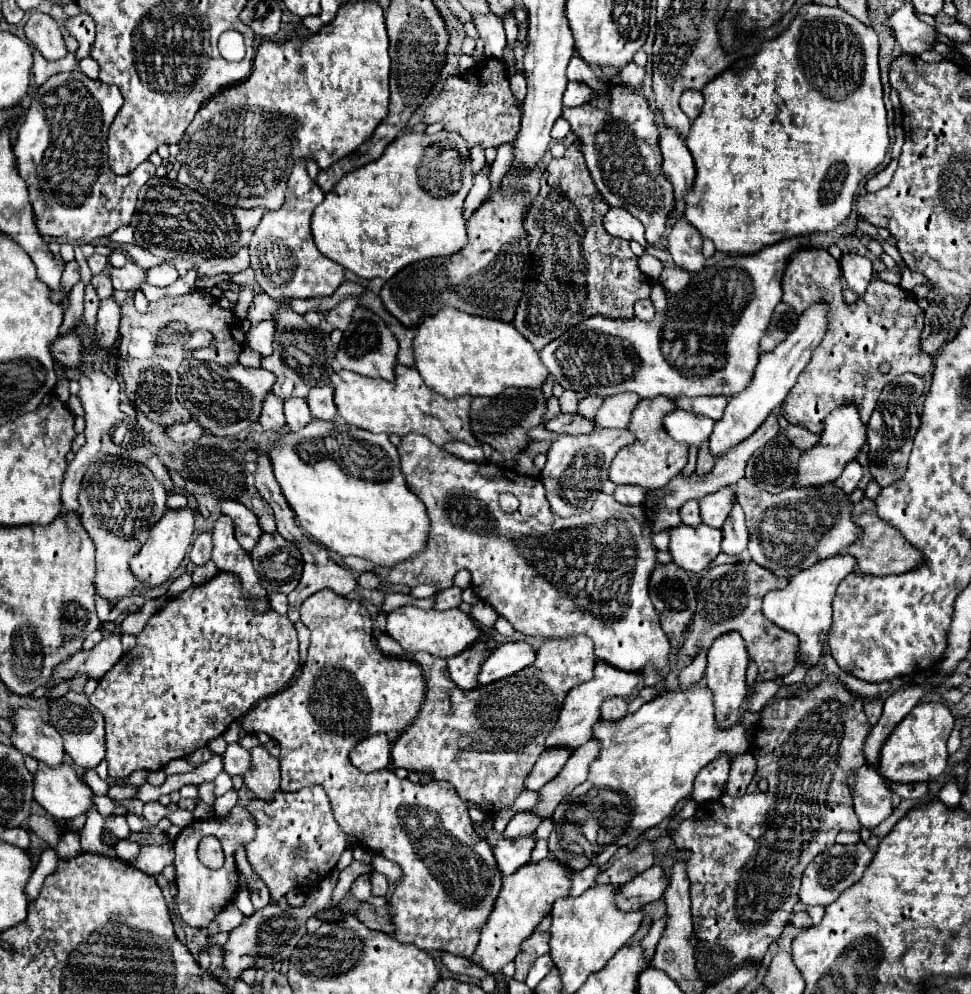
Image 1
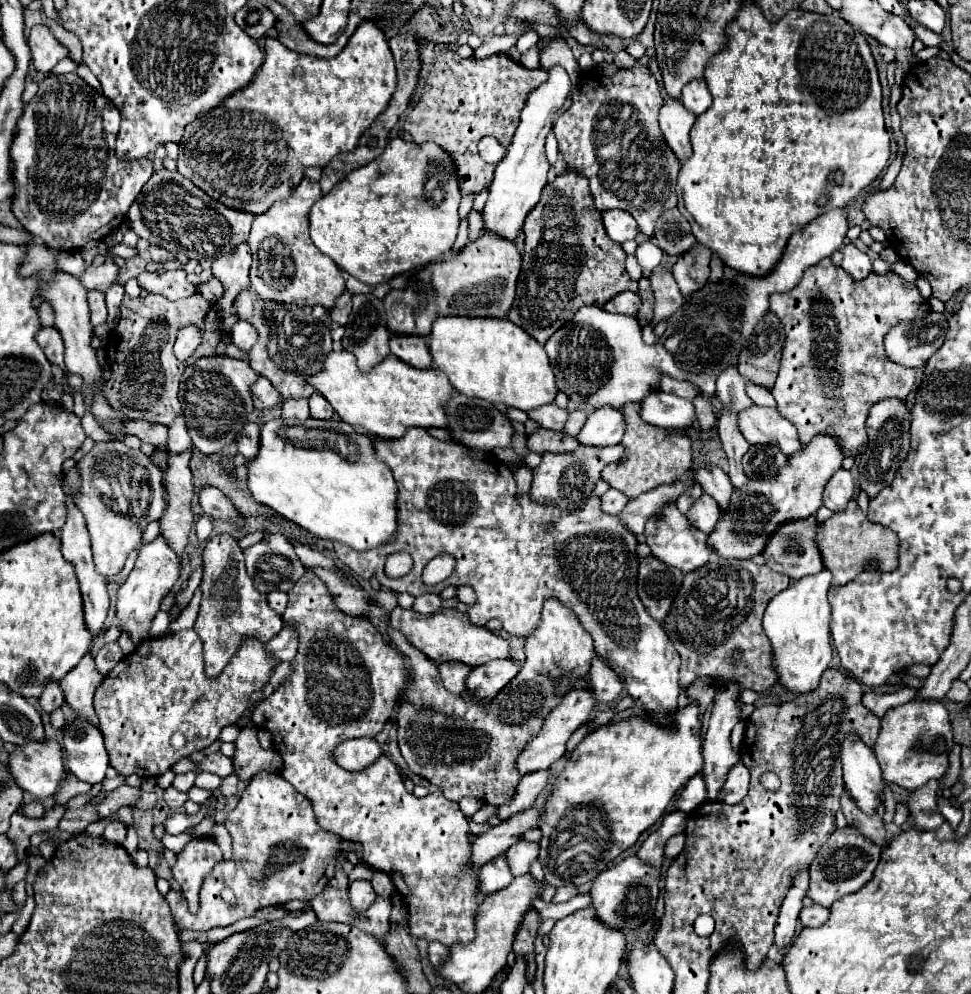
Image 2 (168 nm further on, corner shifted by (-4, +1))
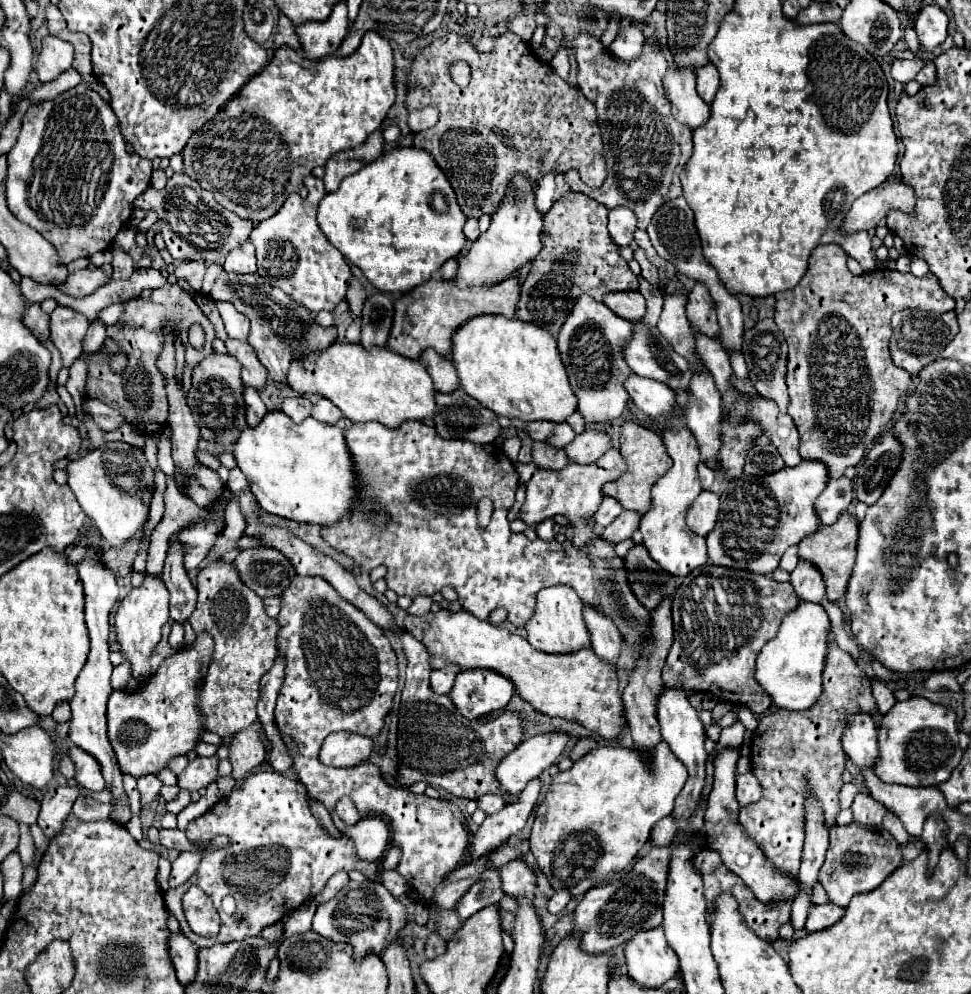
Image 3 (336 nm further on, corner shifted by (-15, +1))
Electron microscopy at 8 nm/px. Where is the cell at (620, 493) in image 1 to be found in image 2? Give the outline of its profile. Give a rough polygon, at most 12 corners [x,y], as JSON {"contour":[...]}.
{"contour":[[610,488],[602,498],[606,514],[620,514],[630,500],[620,490]]}

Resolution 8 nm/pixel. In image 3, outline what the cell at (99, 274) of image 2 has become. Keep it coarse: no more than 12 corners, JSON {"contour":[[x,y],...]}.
{"contour":[[97,268],[79,270],[65,278],[59,290],[85,298],[103,286],[107,274]]}

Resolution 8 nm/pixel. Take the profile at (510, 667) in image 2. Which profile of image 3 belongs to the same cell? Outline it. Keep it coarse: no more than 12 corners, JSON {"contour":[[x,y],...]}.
{"contour":[[463,670],[449,692],[477,720],[503,710],[515,688],[491,670]]}

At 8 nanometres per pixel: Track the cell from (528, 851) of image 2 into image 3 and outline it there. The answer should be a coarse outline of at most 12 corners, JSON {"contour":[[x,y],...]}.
{"contour":[[523,860],[499,868],[503,892],[533,902],[535,874]]}

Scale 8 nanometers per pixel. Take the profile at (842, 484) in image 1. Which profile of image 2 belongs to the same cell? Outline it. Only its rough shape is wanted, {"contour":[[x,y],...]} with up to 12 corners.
{"contour":[[838,470],[824,490],[824,506],[844,510],[854,496],[854,476]]}

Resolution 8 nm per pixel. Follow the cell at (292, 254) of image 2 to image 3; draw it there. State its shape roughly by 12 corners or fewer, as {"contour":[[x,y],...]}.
{"contour":[[323,182],[255,224],[263,282],[333,312],[351,268],[317,224]]}

